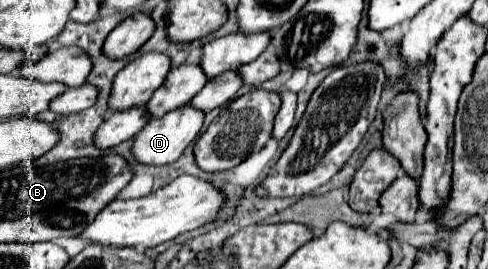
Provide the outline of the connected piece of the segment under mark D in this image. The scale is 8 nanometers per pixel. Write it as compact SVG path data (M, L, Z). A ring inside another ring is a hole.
M181 106L169 114L165 114L163 118L153 118L145 124L145 128L133 138L133 146L131 146L131 154L135 156L137 162L147 164L147 166L165 166L175 162L183 150L197 138L201 126L203 126L203 118L205 114L187 106Z

